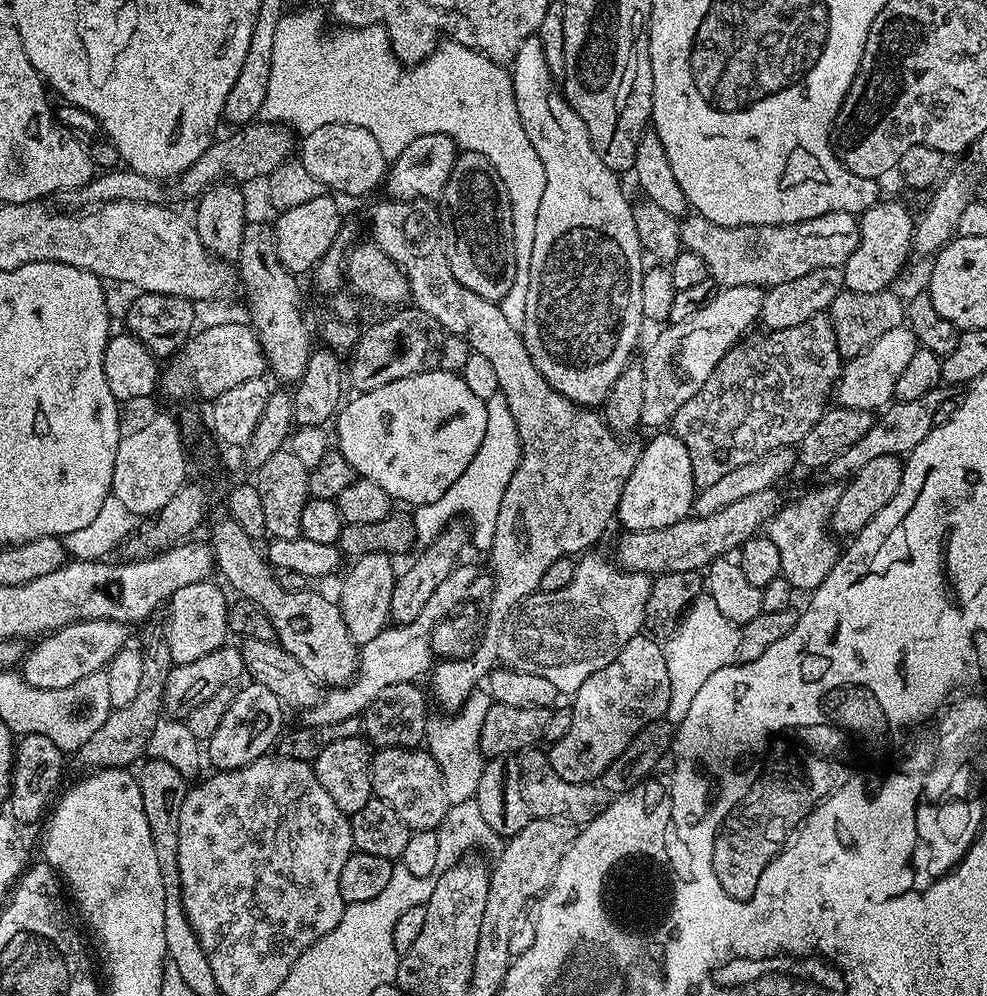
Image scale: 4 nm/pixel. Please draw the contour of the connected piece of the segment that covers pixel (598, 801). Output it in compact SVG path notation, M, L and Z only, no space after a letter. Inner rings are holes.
M533 746L518 756L522 770L522 790L526 794L526 802L533 817L541 820L566 820L573 826L583 826L605 812L610 803L610 793L604 789L603 784L566 782L566 778L558 778L558 774L554 774L550 766L547 751L539 752L540 750Z

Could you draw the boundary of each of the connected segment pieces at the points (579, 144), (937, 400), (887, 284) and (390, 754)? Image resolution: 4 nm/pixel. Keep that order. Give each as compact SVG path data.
M539 35L526 38L522 46L518 49L518 54L514 54L510 65L512 74L512 89L514 90L514 106L518 106L518 118L522 118L522 130L526 130L526 138L530 138L530 146L538 153L538 158L542 158L542 170L546 170L546 191L542 193L542 203L538 206L538 222L534 226L534 250L530 254L530 286L526 290L526 314L522 325L522 335L524 345L542 378L554 386L566 398L570 398L576 404L585 406L600 406L608 397L608 391L618 382L622 370L633 359L632 351L636 348L636 343L640 340L640 327L646 324L644 311L642 310L642 278L646 271L645 257L642 255L638 230L634 230L634 214L632 204L628 196L624 193L624 188L620 185L621 177L598 158L594 146L590 142L590 134L586 130L586 122L578 118L578 114L570 106L570 102L562 91L558 78L546 66L546 50L542 50L542 42Z
M939 387L930 390L930 394L922 394L922 398L901 400L889 404L873 419L870 430L866 430L866 434L862 434L862 438L858 438L858 442L854 442L854 446L850 446L842 455L835 456L827 464L826 472L833 476L829 477L836 482L843 481L858 470L862 470L862 466L866 466L866 462L871 462L874 458L882 458L882 454L907 457L908 453L914 450L914 446L918 446L918 442L922 442L922 438L926 438L926 434L930 434L930 430L936 427L934 414L938 410L938 406L942 406L942 402L946 399L944 391L943 387Z
M882 198L870 210L859 213L860 221L860 244L850 254L850 258L845 260L842 267L844 269L844 287L847 291L858 294L874 294L891 289L896 279L909 267L910 259L908 255L913 255L912 233L914 231L914 216L908 213L908 208L904 204L899 204L896 200Z
M419 747L380 748L371 757L372 790L375 799L385 800L408 823L409 829L417 832L430 832L439 829L446 818L450 803L447 800L446 786L443 784L442 771L432 753Z

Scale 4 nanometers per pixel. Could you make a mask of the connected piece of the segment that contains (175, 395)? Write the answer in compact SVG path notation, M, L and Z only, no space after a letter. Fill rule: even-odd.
M222 322L195 331L183 347L169 357L168 368L161 371L159 391L164 391L172 400L184 400L180 402L191 401L188 400L191 396L211 402L242 382L259 379L267 371L267 360L256 332L249 323L243 323Z

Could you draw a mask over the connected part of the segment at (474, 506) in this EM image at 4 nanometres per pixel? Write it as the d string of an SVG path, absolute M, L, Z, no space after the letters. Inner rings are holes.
M496 395L486 403L486 434L482 438L482 446L478 446L478 454L474 454L474 462L466 466L462 478L458 478L458 482L454 482L454 486L438 498L438 502L421 504L415 509L412 521L416 527L417 545L432 544L450 522L464 518L460 516L468 516L471 547L484 550L492 547L494 526L498 523L498 506L502 506L502 494L506 494L506 486L510 486L510 478L514 478L514 470L520 461L520 439L506 398Z

